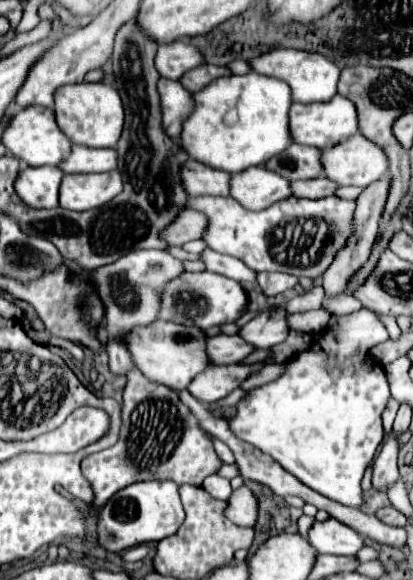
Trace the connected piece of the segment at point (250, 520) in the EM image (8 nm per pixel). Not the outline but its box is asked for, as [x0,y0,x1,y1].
[227,486,259,526]

